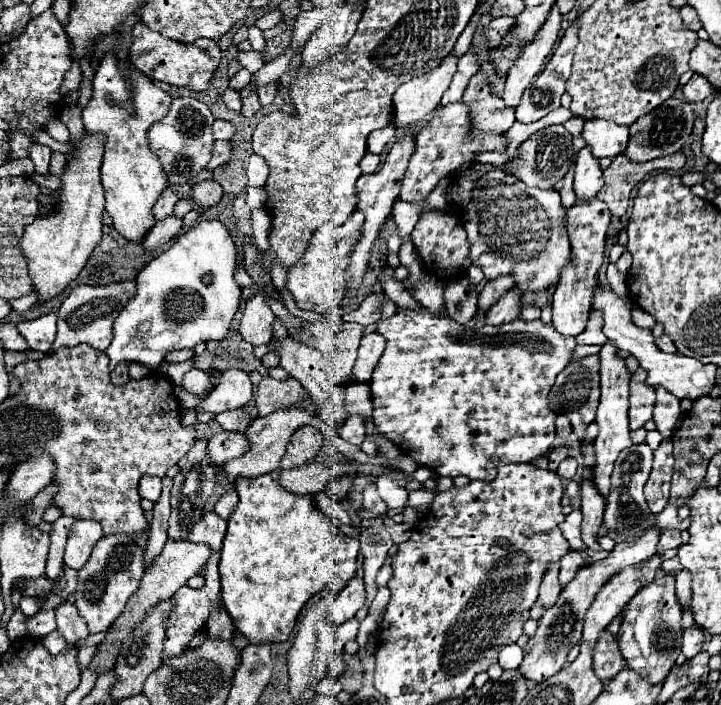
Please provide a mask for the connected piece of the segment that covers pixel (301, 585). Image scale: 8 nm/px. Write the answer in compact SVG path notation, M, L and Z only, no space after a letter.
M268 472L268 474L262 474L262 476L256 476L256 478L240 478L236 480L236 492L240 496L240 502L236 506L236 510L232 512L232 516L228 518L228 532L226 532L226 538L224 538L224 544L222 544L222 556L220 556L220 580L222 580L222 602L226 606L226 612L232 616L234 620L234 626L238 632L242 632L252 644L258 644L258 642L284 642L288 640L290 632L294 630L296 626L296 616L300 614L302 606L316 594L320 592L332 578L334 578L334 570L336 570L336 564L334 564L334 558L332 558L332 544L334 544L334 524L332 520L316 506L314 502L314 496L310 494L294 494L286 488L280 486L280 472Z

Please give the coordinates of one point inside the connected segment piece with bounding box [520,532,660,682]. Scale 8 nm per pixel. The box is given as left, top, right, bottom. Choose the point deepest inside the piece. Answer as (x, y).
(560, 628)

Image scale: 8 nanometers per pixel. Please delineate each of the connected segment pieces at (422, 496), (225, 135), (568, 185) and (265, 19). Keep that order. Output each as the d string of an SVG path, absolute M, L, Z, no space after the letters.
M414 490L414 492L410 492L408 504L410 504L412 508L422 508L422 506L432 504L436 496L438 496L438 492L430 492L430 490Z
M216 120L214 122L214 138L216 140L230 140L234 136L234 126L226 120Z
M574 160L574 164L570 167L570 170L567 172L565 177L563 178L563 187L560 190L561 202L565 208L570 208L574 205L576 201L576 195L573 190L573 179L574 172L576 167L576 160Z
M278 10L269 12L259 18L255 22L255 26L257 26L260 30L265 31L273 28L282 20L280 12Z

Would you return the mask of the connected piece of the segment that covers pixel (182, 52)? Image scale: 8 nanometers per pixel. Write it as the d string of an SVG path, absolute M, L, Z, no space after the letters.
M142 20L132 28L132 46L130 46L130 62L136 70L146 74L152 80L162 80L174 86L186 86L190 90L206 90L214 70L220 64L220 48L214 40L200 38L192 44L182 44L176 40L166 40L160 32L150 30Z

